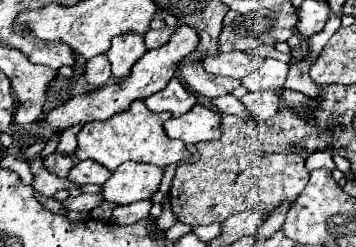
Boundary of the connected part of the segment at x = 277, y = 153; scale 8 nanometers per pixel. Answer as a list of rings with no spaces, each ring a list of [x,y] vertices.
[[[283,106],[279,114],[271,120],[261,120],[261,122],[245,122],[237,116],[223,116],[221,120],[221,138],[215,142],[199,142],[195,144],[197,150],[201,152],[201,158],[193,164],[181,164],[177,166],[175,178],[171,182],[169,190],[169,204],[177,220],[189,226],[199,226],[199,224],[213,224],[213,222],[225,222],[229,216],[247,210],[247,208],[261,208],[265,206],[265,212],[269,214],[275,210],[281,202],[295,202],[295,198],[301,194],[301,190],[307,186],[309,172],[305,170],[305,158],[293,154],[289,150],[289,144],[301,144],[309,148],[311,152],[315,150],[325,150],[331,142],[331,132],[321,130],[313,122],[305,122],[303,114]]]

